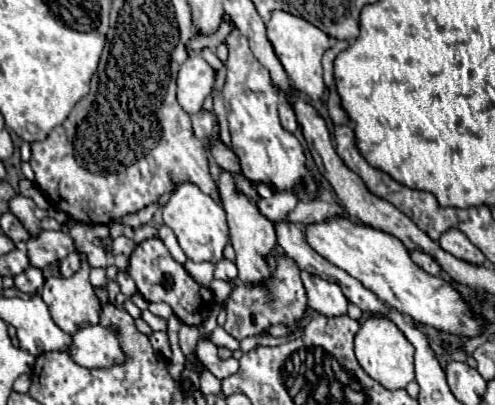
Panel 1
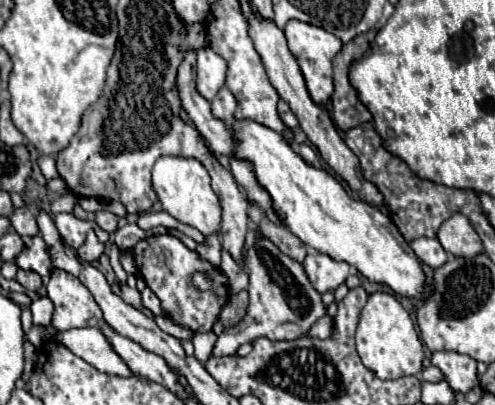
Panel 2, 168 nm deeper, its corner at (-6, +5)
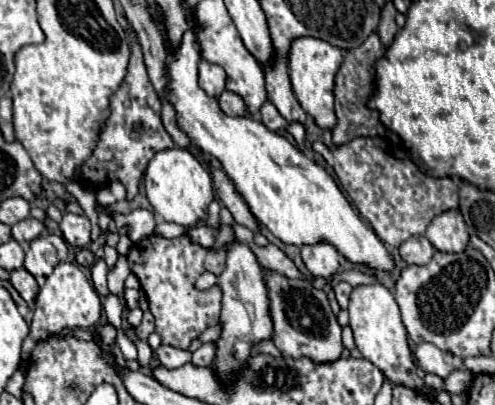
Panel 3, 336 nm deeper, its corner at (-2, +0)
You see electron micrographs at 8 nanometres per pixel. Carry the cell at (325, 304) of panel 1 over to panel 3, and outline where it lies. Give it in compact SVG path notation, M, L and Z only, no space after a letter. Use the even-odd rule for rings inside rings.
M315 243L315 245L303 245L301 257L307 269L315 277L333 277L339 269L339 251L331 243Z

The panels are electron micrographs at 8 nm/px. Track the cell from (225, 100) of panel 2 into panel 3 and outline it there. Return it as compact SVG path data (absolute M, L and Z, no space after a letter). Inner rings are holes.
M223 91L221 97L219 97L219 105L221 109L231 115L231 117L237 117L237 115L247 115L247 107L243 103L243 97L241 95L235 95L231 91Z

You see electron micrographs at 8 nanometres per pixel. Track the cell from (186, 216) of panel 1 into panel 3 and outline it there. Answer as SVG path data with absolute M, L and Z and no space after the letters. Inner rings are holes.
M181 147L163 149L147 163L145 193L157 215L185 227L195 227L197 219L207 217L207 205L213 201L209 171L197 161L195 155L191 155L191 151Z

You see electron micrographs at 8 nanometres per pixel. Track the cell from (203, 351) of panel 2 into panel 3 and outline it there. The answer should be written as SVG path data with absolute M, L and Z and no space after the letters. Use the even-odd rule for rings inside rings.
M159 345L157 355L159 355L161 365L167 367L167 369L177 369L177 367L183 367L185 363L191 361L191 353L189 351L175 349L171 345Z

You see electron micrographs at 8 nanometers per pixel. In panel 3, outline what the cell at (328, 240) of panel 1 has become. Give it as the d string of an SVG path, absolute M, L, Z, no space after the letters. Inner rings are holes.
M153 1L149 5L149 9L151 9L151 17L159 25L159 31L165 39L165 53L167 53L165 67L167 67L167 77L169 77L165 97L175 109L179 129L191 139L191 143L197 149L201 149L203 153L221 161L223 171L227 173L227 177L235 185L235 191L239 191L239 195L245 199L245 203L249 205L249 209L257 217L257 221L261 221L283 243L291 243L291 245L301 247L301 245L313 245L319 241L327 241L333 247L337 247L337 251L343 257L347 257L351 263L365 263L373 269L389 271L393 267L393 259L391 259L389 251L377 239L375 231L361 221L361 217L349 205L349 201L339 191L339 187L331 179L331 175L321 165L311 161L303 151L299 151L295 145L291 145L283 135L277 135L275 131L269 131L267 127L263 127L261 121L257 121L253 117L229 117L229 115L225 115L219 107L219 101L215 97L209 97L197 83L197 65L201 61L201 53L199 53L199 43L197 43L195 33L191 29L185 31L181 43L177 47L171 47L167 41L167 27L165 27L163 9Z

